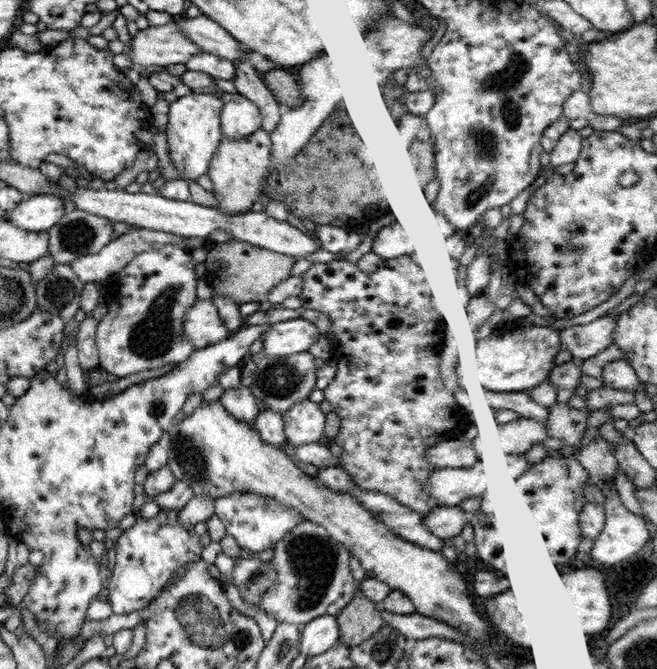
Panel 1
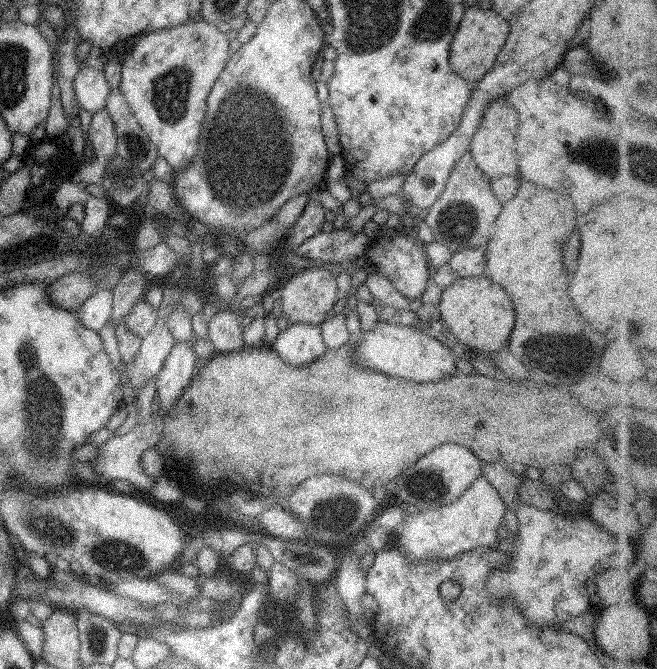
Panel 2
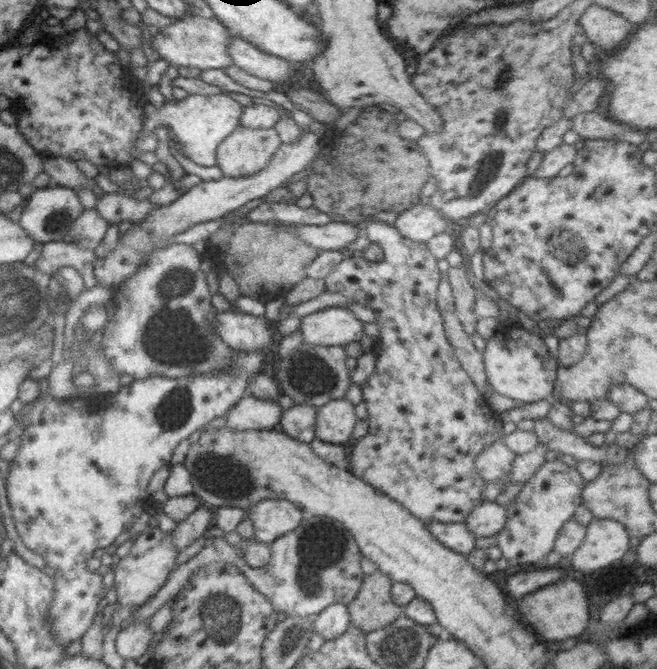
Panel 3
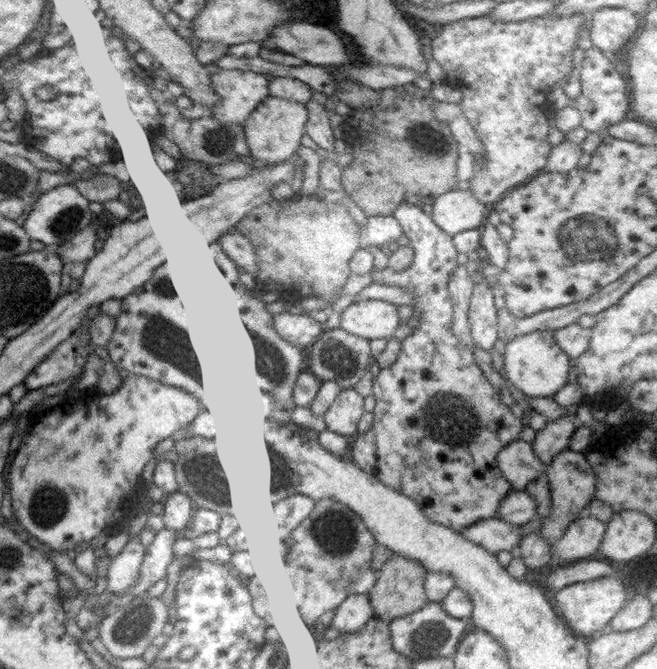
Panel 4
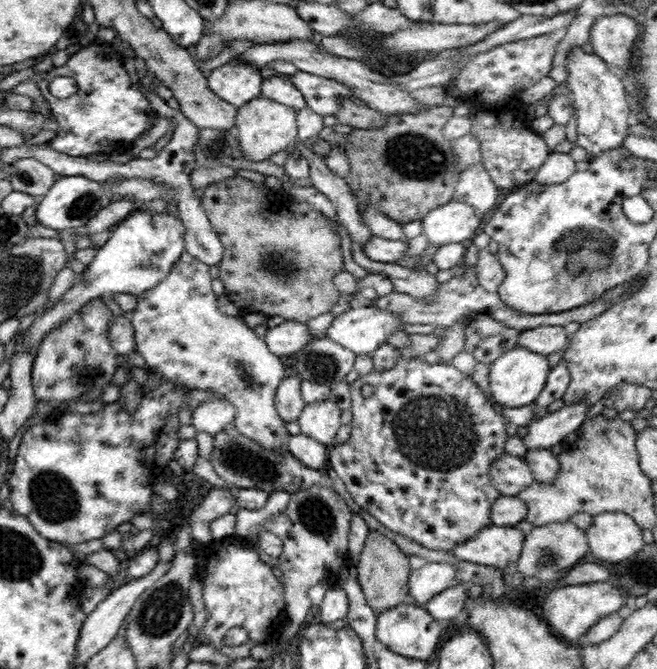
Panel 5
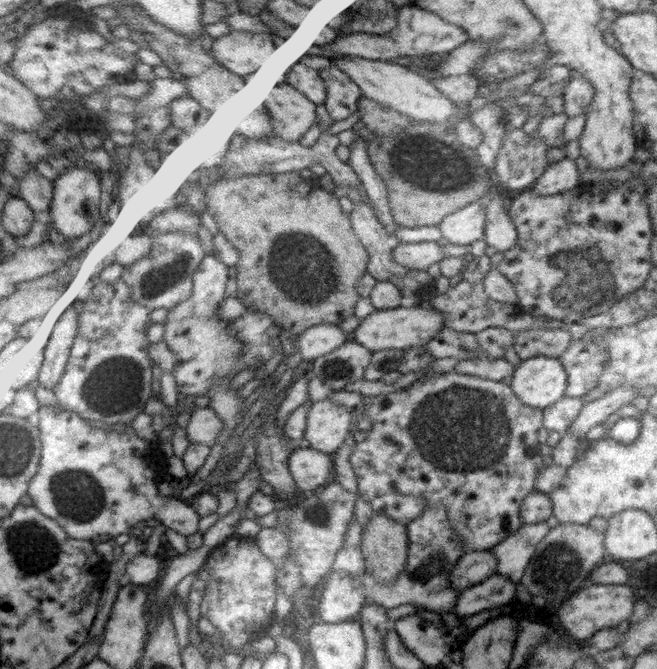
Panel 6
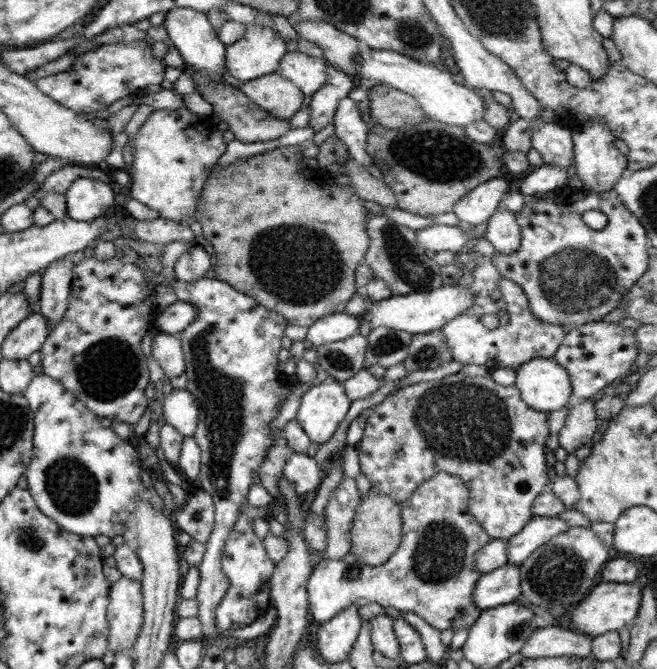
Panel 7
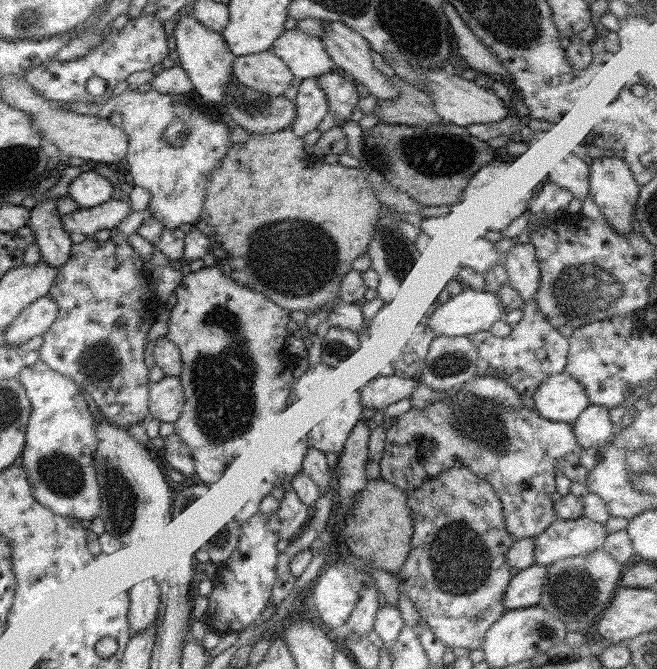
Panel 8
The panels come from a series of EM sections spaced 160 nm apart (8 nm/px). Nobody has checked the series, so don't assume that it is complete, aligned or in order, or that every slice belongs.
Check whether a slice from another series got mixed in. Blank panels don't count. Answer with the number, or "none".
2

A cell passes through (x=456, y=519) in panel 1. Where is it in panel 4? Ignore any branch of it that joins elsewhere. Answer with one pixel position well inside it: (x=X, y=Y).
(x=518, y=508)

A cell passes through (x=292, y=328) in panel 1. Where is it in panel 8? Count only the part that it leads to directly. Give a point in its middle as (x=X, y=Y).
(x=470, y=312)

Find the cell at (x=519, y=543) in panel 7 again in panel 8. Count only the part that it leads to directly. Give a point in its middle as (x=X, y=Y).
(x=562, y=539)

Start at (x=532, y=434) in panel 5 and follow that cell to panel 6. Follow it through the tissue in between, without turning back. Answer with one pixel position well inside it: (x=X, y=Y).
(x=591, y=415)

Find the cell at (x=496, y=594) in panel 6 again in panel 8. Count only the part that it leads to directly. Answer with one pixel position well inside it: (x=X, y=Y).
(x=523, y=590)

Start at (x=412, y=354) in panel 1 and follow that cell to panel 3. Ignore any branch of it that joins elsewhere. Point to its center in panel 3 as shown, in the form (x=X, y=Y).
(x=428, y=421)

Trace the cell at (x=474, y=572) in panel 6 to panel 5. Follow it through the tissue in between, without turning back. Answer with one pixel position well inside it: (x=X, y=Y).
(x=425, y=581)

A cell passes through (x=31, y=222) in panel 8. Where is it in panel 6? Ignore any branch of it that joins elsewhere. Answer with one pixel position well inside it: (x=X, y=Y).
(x=62, y=332)

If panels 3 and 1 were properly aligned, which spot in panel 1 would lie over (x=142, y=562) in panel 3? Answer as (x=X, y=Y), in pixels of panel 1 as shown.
(x=139, y=559)

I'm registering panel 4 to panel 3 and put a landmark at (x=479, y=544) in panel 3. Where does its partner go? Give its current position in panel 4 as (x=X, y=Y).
(x=497, y=537)

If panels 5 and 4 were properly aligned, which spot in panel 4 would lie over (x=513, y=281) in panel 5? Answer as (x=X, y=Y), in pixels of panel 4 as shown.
(x=528, y=271)

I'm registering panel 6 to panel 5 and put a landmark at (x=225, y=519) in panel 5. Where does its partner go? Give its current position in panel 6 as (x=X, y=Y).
(x=222, y=526)

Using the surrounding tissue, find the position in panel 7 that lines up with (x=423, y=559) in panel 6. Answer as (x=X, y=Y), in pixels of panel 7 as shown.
(x=415, y=556)

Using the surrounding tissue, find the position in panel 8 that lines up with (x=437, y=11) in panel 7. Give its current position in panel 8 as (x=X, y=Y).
(x=432, y=6)

